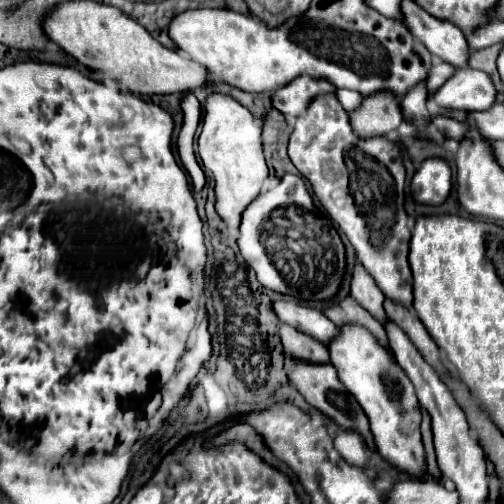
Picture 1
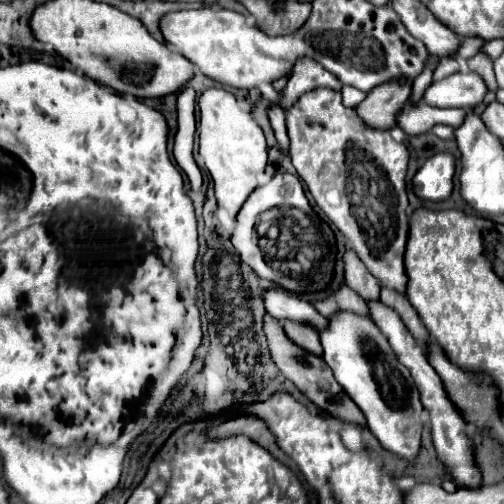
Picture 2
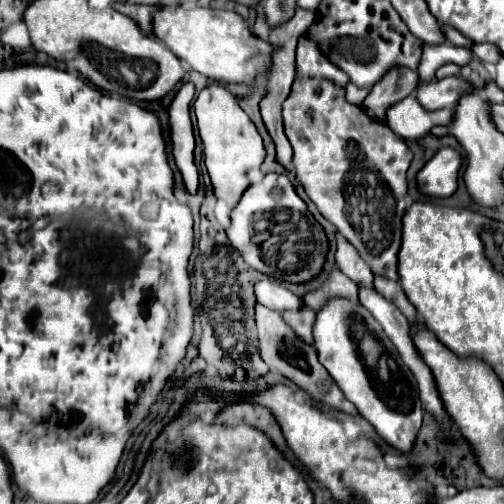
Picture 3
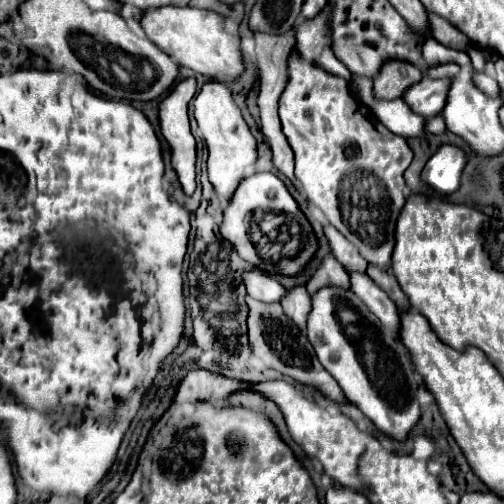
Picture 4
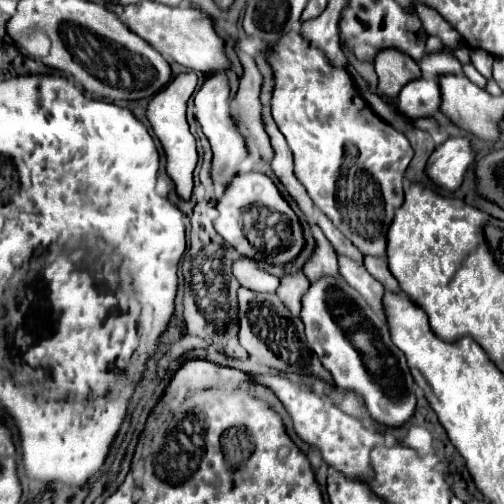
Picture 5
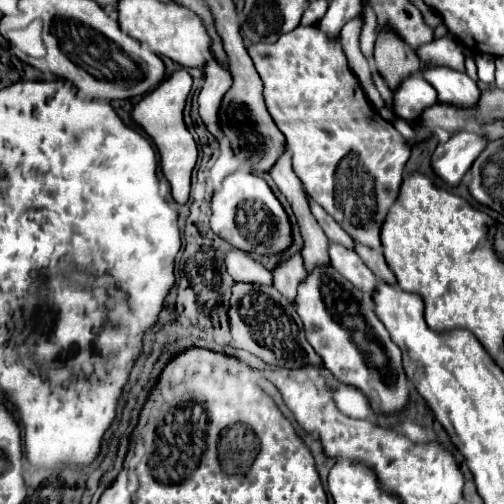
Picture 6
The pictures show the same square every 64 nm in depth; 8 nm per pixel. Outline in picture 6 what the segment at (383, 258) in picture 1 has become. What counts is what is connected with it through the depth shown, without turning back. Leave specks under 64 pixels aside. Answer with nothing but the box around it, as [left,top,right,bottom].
[248,26,410,250]

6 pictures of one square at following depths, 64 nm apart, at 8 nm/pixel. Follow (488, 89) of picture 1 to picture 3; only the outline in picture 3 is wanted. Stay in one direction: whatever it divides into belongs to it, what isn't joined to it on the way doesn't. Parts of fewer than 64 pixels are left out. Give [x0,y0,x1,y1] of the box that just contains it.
[416,76,476,110]

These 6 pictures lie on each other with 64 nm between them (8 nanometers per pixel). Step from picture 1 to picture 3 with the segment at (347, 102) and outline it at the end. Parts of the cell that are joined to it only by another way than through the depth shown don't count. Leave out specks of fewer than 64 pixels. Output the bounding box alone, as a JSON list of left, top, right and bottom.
[344,84,366,106]

